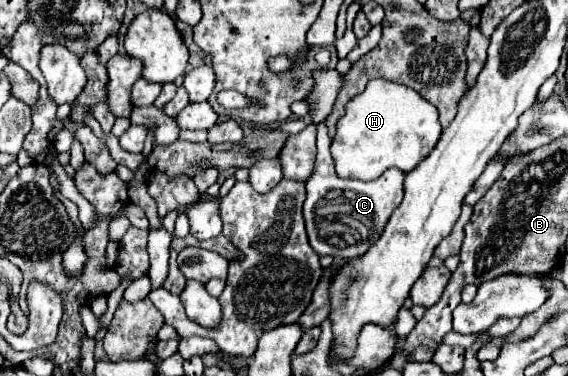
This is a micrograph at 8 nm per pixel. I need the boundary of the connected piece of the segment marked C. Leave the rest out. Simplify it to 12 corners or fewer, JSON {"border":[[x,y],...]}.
{"border":[[316,125],[304,219],[318,255],[360,257],[400,205],[404,173],[376,181],[334,171]]}

